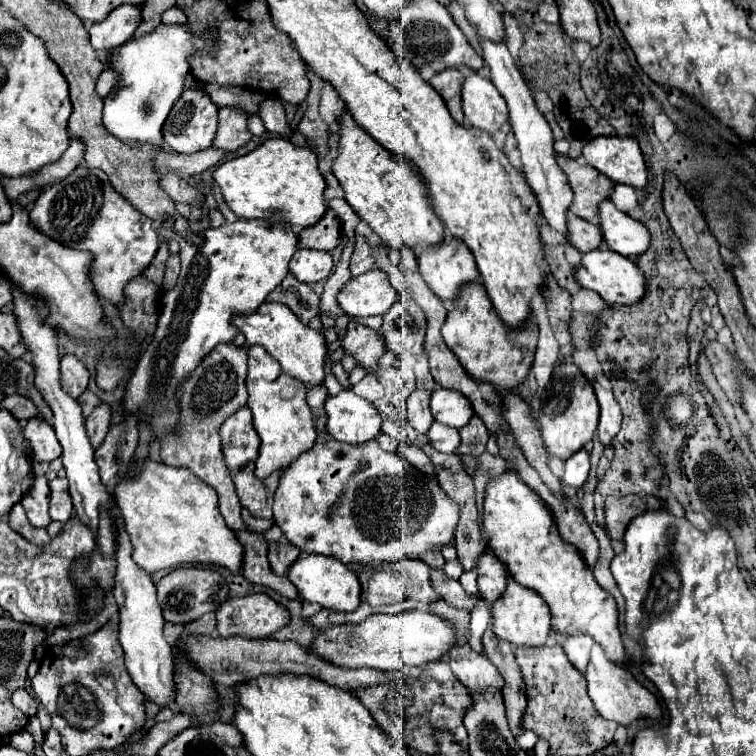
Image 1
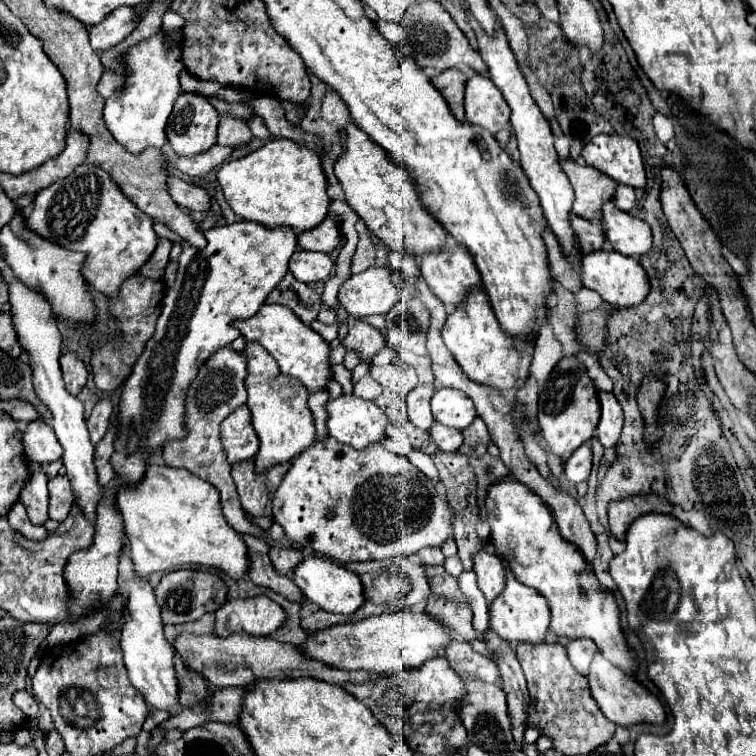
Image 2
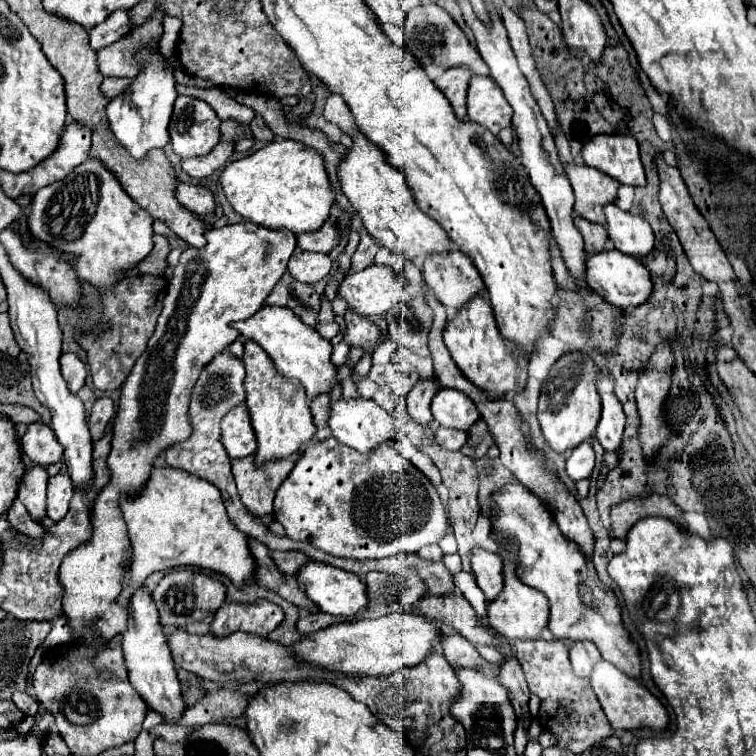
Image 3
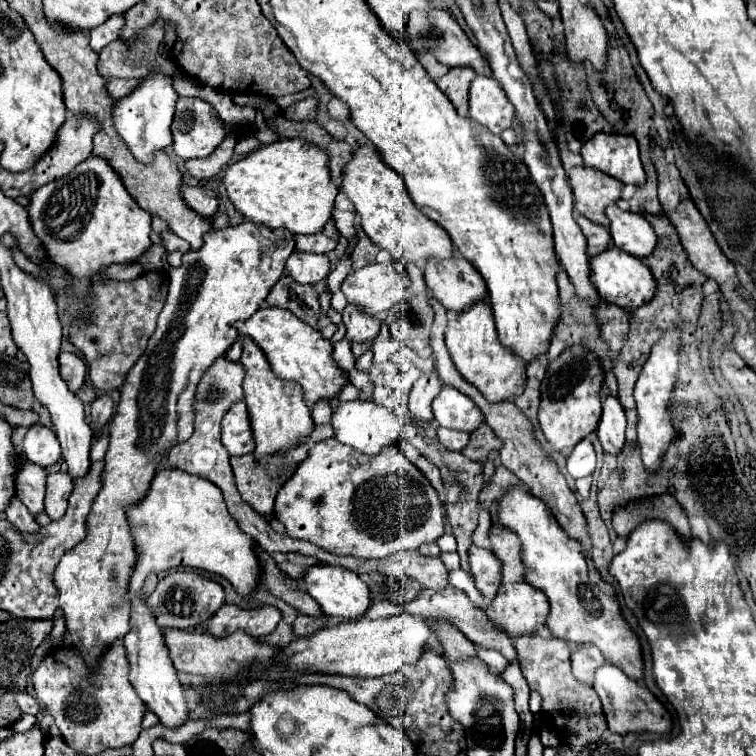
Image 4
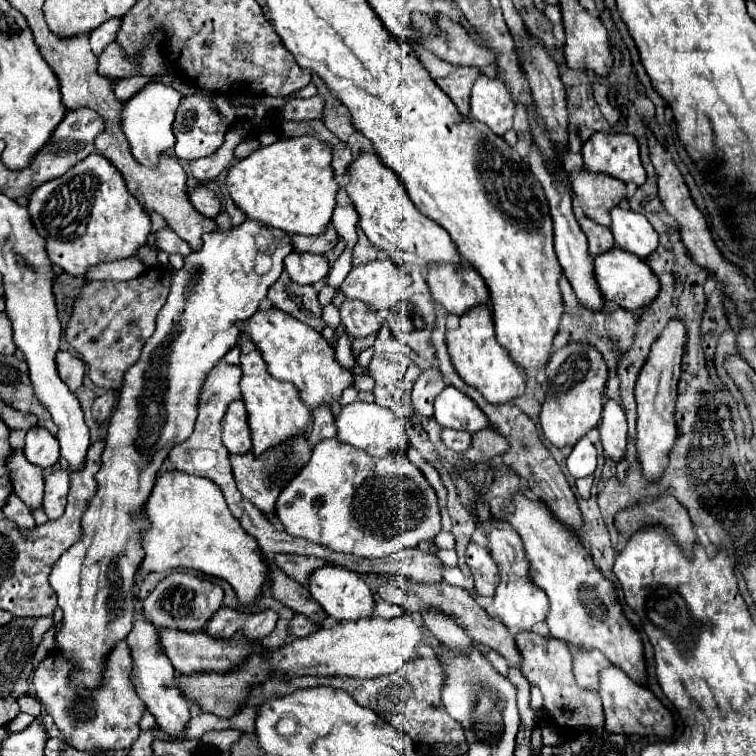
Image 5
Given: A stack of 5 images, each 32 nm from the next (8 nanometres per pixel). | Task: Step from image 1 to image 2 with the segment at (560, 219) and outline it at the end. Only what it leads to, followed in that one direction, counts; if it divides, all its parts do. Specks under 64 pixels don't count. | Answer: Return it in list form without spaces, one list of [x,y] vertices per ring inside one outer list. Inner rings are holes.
[[[468,20],[468,22],[470,22],[470,26],[474,28],[474,32],[478,36],[480,56],[488,64],[490,80],[502,92],[502,96],[506,98],[506,102],[508,102],[508,106],[512,110],[510,126],[512,126],[512,130],[516,134],[516,140],[518,140],[520,164],[522,164],[522,170],[526,172],[534,192],[540,198],[540,206],[544,210],[544,218],[548,220],[548,226],[554,230],[554,234],[558,234],[566,256],[574,254],[574,252],[580,252],[576,248],[576,240],[574,240],[572,228],[570,228],[570,210],[572,210],[572,202],[574,202],[574,192],[572,192],[572,186],[568,182],[568,176],[564,174],[564,170],[558,164],[558,154],[554,150],[554,138],[552,138],[550,124],[544,118],[544,114],[540,112],[540,108],[536,106],[534,98],[530,96],[530,90],[528,90],[528,84],[524,80],[524,74],[520,72],[518,62],[516,62],[514,54],[508,48],[508,40],[504,36],[504,30],[498,26],[496,36],[490,38],[484,32],[480,32],[480,26],[474,20]]]

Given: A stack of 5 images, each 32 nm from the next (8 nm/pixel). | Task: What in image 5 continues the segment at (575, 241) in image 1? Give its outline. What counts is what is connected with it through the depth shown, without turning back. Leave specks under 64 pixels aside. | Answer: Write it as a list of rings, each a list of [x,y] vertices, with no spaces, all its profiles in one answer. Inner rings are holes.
[[[580,218],[578,224],[580,224],[582,232],[588,238],[588,244],[590,244],[588,250],[590,250],[592,256],[598,256],[598,254],[602,254],[602,252],[606,252],[606,250],[610,250],[614,246],[612,244],[612,232],[610,232],[610,228],[600,226],[600,224],[592,222],[590,218]]]

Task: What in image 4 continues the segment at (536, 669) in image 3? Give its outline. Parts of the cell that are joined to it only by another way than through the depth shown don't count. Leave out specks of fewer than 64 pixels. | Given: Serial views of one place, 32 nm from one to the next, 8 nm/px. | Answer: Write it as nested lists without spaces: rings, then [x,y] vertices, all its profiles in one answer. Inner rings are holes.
[[[520,636],[520,640],[512,642],[530,690],[536,690],[542,696],[542,712],[562,712],[566,716],[566,724],[558,728],[562,732],[562,742],[572,750],[582,750],[590,742],[600,740],[608,732],[608,722],[604,720],[600,698],[596,696],[594,688],[582,684],[572,674],[568,644],[558,638],[544,640],[540,636]]]

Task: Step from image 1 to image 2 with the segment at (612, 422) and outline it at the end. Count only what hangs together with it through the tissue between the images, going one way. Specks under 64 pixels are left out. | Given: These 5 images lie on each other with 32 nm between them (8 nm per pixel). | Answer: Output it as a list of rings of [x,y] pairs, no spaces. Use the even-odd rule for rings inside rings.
[[[598,390],[598,400],[600,400],[600,424],[596,430],[598,440],[602,442],[604,448],[614,448],[616,440],[620,436],[622,424],[624,424],[624,416],[622,416],[622,408],[618,404],[618,400],[614,398],[612,392],[602,392]]]

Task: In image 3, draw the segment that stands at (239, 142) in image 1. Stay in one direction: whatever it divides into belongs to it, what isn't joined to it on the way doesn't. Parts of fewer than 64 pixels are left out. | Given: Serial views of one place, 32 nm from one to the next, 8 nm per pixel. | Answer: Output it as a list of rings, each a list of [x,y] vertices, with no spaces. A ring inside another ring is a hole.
[[[222,120],[220,134],[222,134],[220,142],[232,142],[232,144],[238,144],[244,138],[252,138],[250,128],[246,124],[236,122],[236,120]]]

